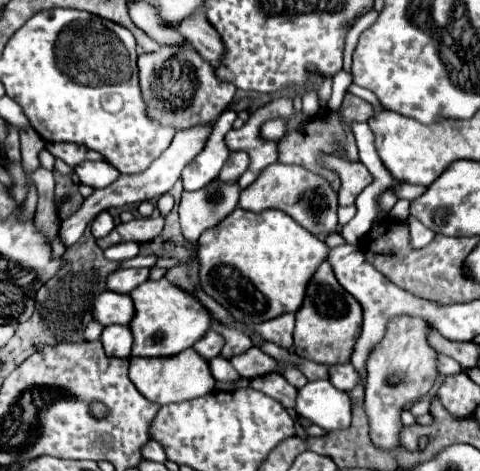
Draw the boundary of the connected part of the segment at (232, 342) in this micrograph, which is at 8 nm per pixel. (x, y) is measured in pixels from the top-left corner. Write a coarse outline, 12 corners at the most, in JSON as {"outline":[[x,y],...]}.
{"outline":[[215,323],[227,337],[221,357],[229,359],[233,355],[245,353],[253,345],[247,335],[241,331],[221,327]]}

